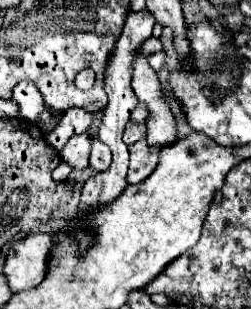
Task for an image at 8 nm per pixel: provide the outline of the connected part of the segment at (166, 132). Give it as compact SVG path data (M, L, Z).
M150 37L150 39L146 39L140 45L138 51L140 53L136 55L136 59L132 63L132 89L134 89L136 97L138 97L138 101L142 105L146 105L146 109L148 109L148 117L146 117L146 129L148 129L146 131L146 141L148 141L148 145L164 149L164 147L168 147L168 145L178 141L178 135L176 135L176 117L172 113L170 101L168 101L168 97L166 97L166 93L162 89L162 83L160 83L156 71L148 65L148 55L152 55L154 51L162 51L162 43L158 38Z

